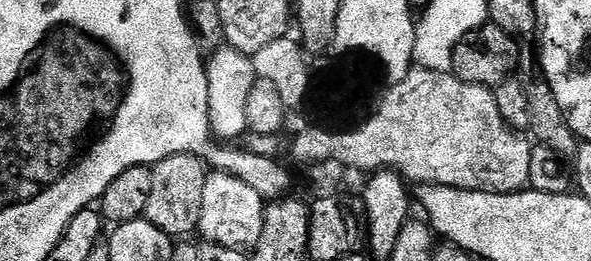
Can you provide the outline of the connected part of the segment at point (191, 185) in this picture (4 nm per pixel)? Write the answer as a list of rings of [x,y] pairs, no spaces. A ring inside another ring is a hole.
[[[190,152],[175,154],[171,158],[163,158],[157,164],[152,165],[153,177],[151,178],[151,195],[147,202],[147,210],[144,219],[151,222],[151,226],[159,226],[167,235],[174,238],[189,238],[192,232],[196,233],[201,226],[203,214],[203,186],[207,186],[207,178],[210,169],[205,161]]]

